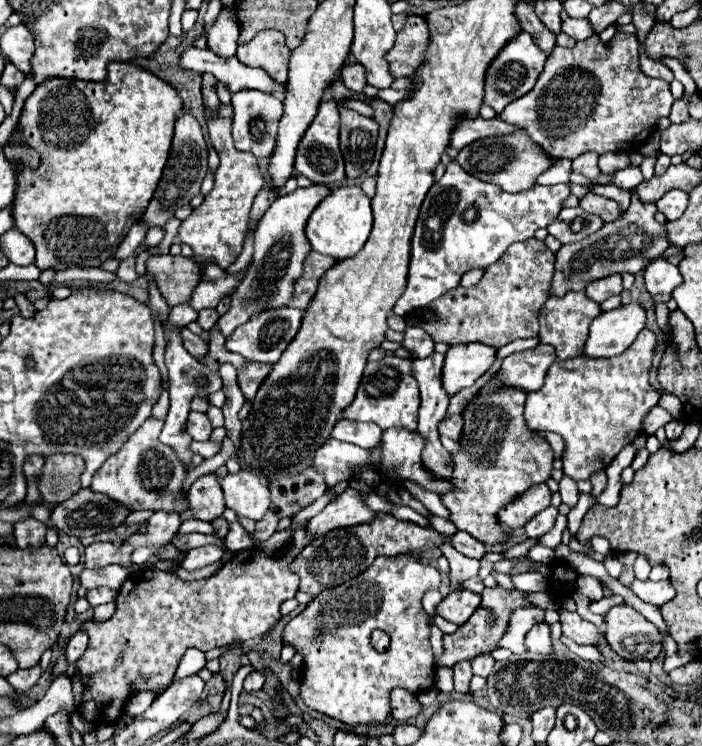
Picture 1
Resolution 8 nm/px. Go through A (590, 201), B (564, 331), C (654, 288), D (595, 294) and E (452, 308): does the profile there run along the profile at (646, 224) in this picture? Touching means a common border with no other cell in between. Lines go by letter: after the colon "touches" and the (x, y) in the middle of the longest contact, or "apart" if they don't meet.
A: touches (615, 219)
B: touches (566, 293)
C: touches (652, 261)
D: touches (602, 277)
E: touches (552, 276)

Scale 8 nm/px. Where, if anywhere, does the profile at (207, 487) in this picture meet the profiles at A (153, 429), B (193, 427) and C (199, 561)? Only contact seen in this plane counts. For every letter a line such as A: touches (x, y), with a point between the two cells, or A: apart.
A: touches (186, 505)
B: apart
C: apart

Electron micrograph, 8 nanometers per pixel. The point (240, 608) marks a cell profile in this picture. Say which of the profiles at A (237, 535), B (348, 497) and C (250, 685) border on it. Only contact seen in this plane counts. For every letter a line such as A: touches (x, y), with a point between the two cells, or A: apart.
A: touches (244, 549)
B: touches (309, 531)
C: apart

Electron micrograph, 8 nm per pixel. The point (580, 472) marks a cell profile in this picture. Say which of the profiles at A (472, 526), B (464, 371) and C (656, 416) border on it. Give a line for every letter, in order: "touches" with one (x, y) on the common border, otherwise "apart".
A: touches (524, 416)
B: apart
C: touches (650, 411)

